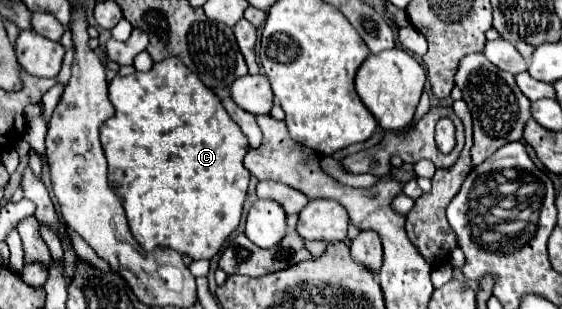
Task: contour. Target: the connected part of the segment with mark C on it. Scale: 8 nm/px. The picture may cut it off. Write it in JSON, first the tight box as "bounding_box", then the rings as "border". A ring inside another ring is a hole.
{"bounding_box":[101,58,249,260],"border":[[[169,58],[163,62],[153,64],[153,68],[149,72],[135,72],[131,76],[115,76],[109,84],[109,100],[115,106],[115,116],[109,118],[103,126],[101,126],[101,146],[109,164],[109,178],[113,182],[113,186],[117,188],[117,192],[123,196],[123,208],[127,214],[127,222],[131,228],[131,234],[135,236],[135,240],[145,248],[145,250],[153,250],[155,246],[169,246],[177,252],[185,252],[191,258],[199,260],[211,260],[223,246],[223,242],[227,240],[227,236],[239,226],[239,218],[241,218],[241,210],[243,210],[243,202],[247,196],[247,188],[249,188],[249,170],[243,166],[243,158],[249,152],[249,144],[245,140],[245,134],[241,132],[241,128],[237,128],[237,124],[229,118],[229,114],[225,112],[221,100],[213,94],[211,88],[205,88],[205,84],[201,84],[201,80],[197,80],[197,76],[193,76],[193,72],[189,72],[189,68],[185,68],[181,64],[179,58]]]}

